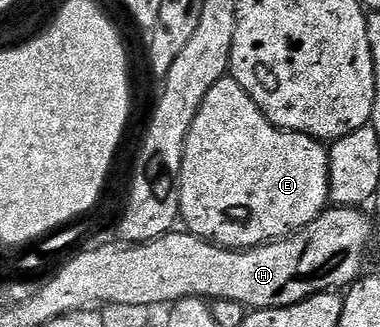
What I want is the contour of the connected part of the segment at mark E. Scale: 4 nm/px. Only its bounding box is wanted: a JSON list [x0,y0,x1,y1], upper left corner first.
[179,74,330,248]

